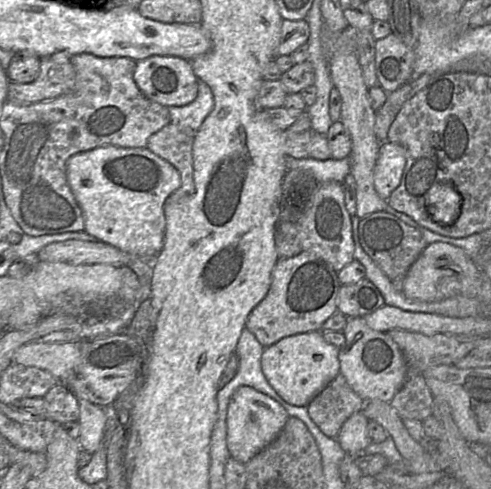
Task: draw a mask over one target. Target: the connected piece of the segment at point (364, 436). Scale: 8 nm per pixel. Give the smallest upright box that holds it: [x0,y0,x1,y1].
[337,411,371,457]

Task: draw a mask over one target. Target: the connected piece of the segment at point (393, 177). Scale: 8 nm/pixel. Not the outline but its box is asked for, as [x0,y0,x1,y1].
[374,142,406,200]

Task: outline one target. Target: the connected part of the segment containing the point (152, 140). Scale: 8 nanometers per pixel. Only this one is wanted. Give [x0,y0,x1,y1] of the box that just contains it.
[146,123,196,202]

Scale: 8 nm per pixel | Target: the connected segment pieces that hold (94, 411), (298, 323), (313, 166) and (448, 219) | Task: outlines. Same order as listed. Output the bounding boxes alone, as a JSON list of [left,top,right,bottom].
[[77,398,106,454],[245,251,341,348],[287,157,350,183],[426,184,462,225]]

